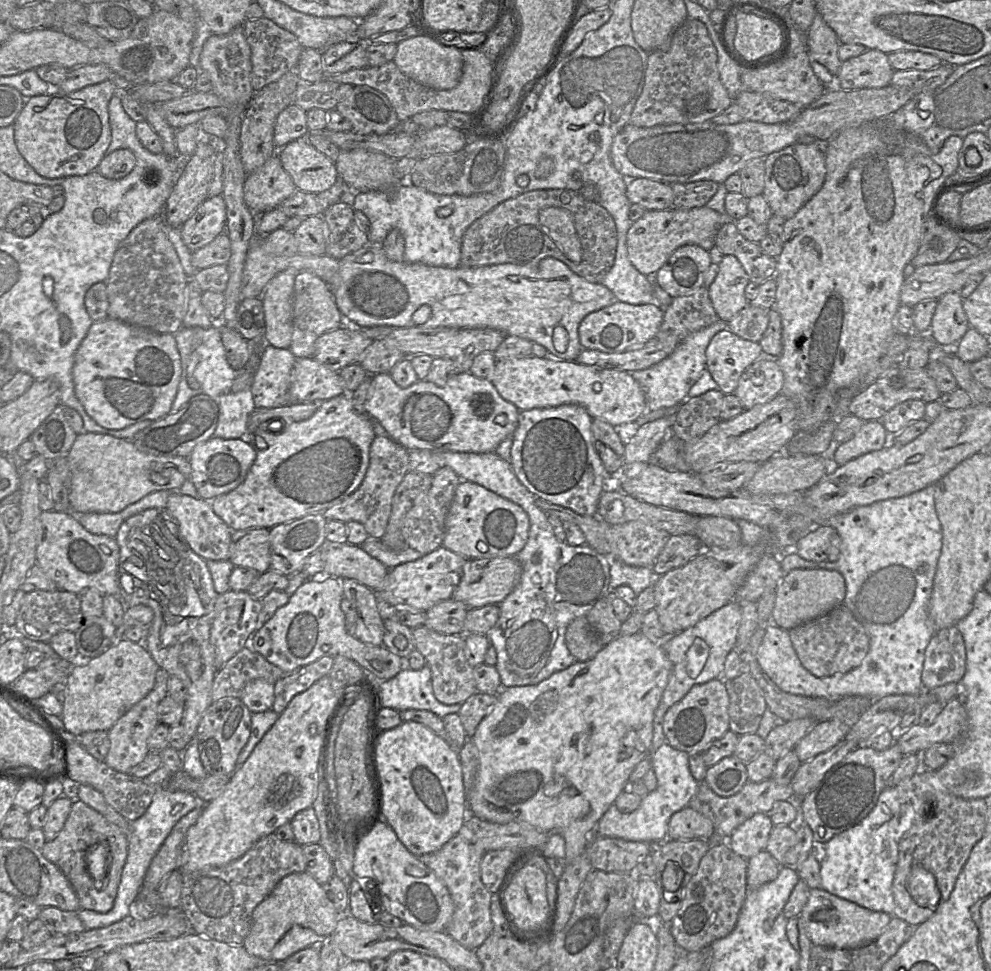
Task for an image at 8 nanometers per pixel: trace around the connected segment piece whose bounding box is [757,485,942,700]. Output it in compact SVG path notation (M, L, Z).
M934 485L909 495L855 507L829 519L841 538L836 561L806 560L793 550L780 558L785 574L793 569L836 570L845 580L843 605L862 624L869 636L869 651L861 664L845 674L816 677L801 664L789 630L770 622L757 653L761 669L783 692L811 698L839 700L859 695L881 699L889 695L916 695L924 690L921 681L924 653L936 632L929 616L929 601L942 548Z

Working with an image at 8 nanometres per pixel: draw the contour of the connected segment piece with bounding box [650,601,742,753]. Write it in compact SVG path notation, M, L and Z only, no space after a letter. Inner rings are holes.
M730 601L701 619L694 626L677 633L669 640L661 642L661 646L672 664L672 669L660 703L655 710L650 753L655 753L666 743L663 722L667 710L679 702L693 686L704 684L712 679L721 678L726 657L735 647L741 618L742 614L739 603Z

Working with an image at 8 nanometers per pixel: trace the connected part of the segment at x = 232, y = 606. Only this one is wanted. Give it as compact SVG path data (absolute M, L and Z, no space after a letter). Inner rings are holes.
M228 590L223 594L217 594L209 637L215 650L217 670L220 670L229 659L244 648L248 638L258 629L260 610L260 600L251 597L247 591Z

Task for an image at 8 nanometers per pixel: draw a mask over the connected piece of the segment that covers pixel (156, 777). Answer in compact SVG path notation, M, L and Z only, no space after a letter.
M161 765L157 770L143 778L146 784L155 785L156 792L152 802L145 813L138 819L129 823L128 831L128 853L125 865L122 870L121 879L117 895L111 910L100 913L87 909L80 909L78 915L86 930L109 926L124 917L130 915L130 906L139 896L139 891L143 885L145 873L151 860L171 832L174 825L188 812L196 807L203 807L207 802L184 791L168 791L161 788L161 784L172 774L165 766Z

